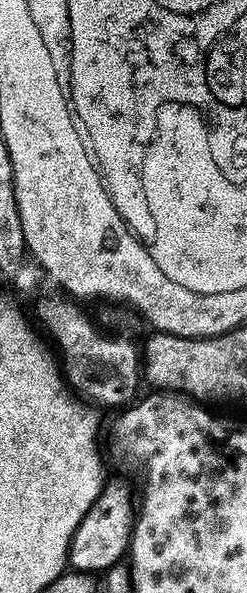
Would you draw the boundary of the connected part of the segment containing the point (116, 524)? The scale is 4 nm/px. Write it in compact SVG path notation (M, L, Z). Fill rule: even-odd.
M122 480L103 483L102 492L96 502L84 514L80 526L70 539L70 554L68 564L75 572L89 572L91 574L105 574L111 566L130 551L130 535L134 529L136 515L136 496L130 493L130 488Z

